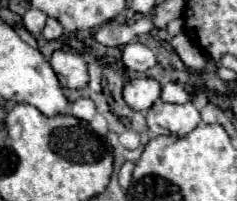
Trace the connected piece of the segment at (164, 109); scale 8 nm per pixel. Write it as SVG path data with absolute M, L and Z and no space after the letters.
M158 99L146 113L146 121L154 135L184 137L192 129L196 129L196 125L202 119L200 119L200 111L196 109L192 101L184 105L174 105L174 103L164 103Z

